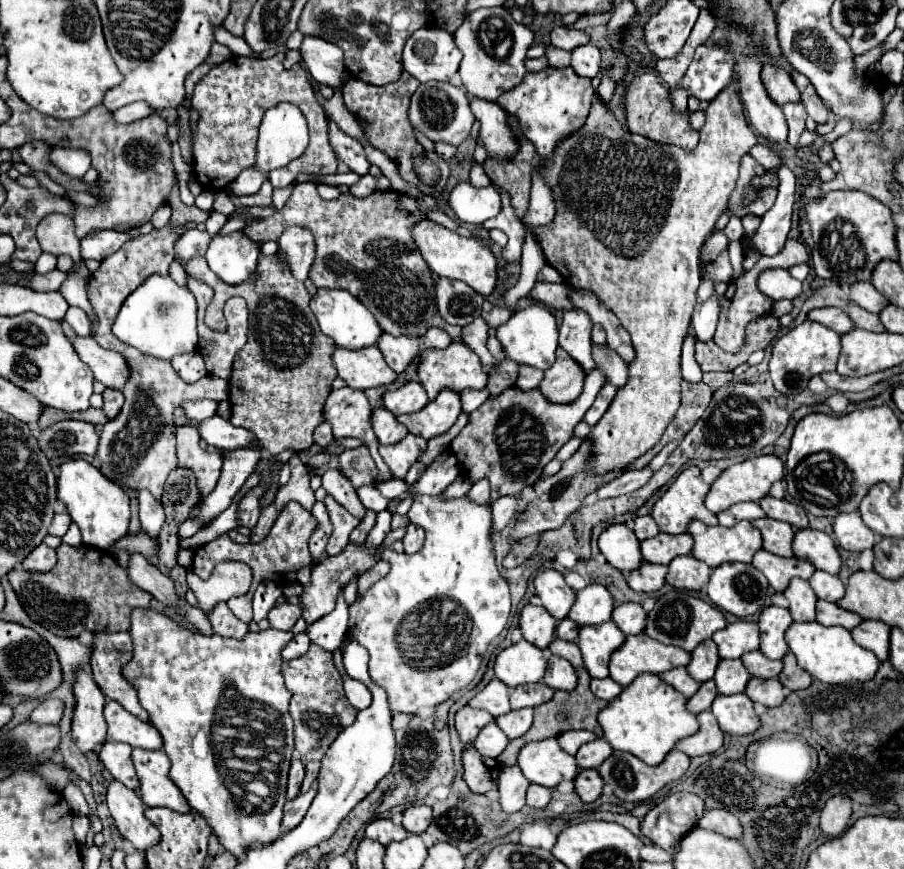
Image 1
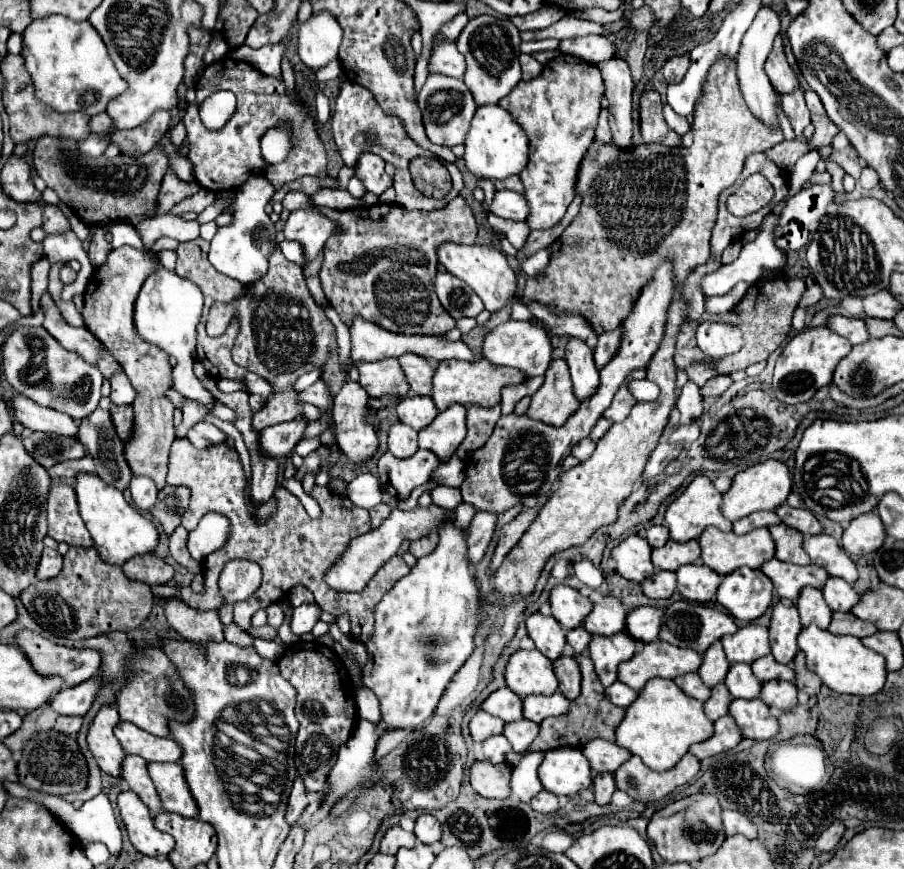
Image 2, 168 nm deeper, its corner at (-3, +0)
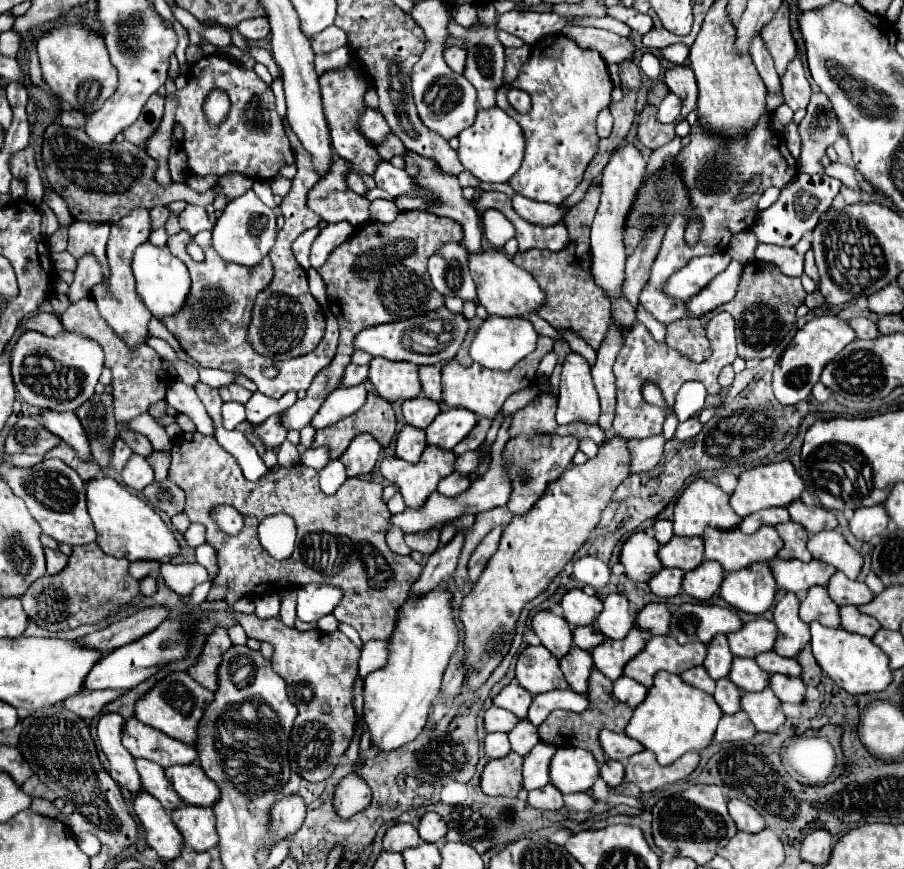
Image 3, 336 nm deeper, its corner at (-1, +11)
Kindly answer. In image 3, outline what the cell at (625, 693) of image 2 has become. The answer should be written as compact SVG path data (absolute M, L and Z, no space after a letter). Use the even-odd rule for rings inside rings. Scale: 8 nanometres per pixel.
M621 676L619 680L613 682L613 694L615 694L623 704L627 704L631 710L637 708L637 706L645 700L647 692L649 692L649 690L647 690L645 686L641 686L639 682L635 682L635 680L627 678L627 676Z

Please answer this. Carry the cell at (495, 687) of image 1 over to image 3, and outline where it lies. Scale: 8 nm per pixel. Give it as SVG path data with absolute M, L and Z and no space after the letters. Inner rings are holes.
M511 682L507 688L501 690L501 694L495 696L493 702L499 708L505 708L505 710L513 712L517 718L525 720L527 718L527 710L531 706L531 700L533 700L531 692L527 692L525 688L521 688L517 682Z

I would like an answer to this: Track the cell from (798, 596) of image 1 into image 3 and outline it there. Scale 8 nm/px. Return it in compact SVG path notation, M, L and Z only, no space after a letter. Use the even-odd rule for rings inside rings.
M811 588L807 598L801 602L799 608L799 616L805 624L811 624L813 620L831 626L831 628L839 628L841 626L841 616L839 616L839 606L829 598L825 588Z

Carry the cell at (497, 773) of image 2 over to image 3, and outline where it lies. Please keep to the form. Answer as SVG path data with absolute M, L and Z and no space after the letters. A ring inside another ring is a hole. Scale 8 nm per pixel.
M511 752L505 758L491 760L481 776L481 788L487 796L511 796L517 798L523 790L523 758Z

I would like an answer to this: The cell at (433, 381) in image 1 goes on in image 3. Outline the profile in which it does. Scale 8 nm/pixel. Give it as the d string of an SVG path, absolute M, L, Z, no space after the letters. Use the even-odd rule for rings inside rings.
M539 336L535 352L531 352L525 360L521 360L515 368L511 368L511 370L507 370L507 372L487 370L487 368L483 368L483 366L479 366L479 364L471 364L469 368L463 368L463 366L457 364L455 360L451 360L451 362L447 362L447 364L443 366L443 402L445 402L449 408L465 408L465 410L475 412L475 414L481 416L481 418L493 420L493 418L497 416L497 412L501 410L503 402L505 402L511 394L515 394L515 392L531 386L531 382L533 382L533 378L535 378L535 374L537 374L537 366L539 366L539 362L541 362L541 358L543 358L547 352L551 352L551 350L553 350L553 340L551 340L551 338L545 338L545 336Z

